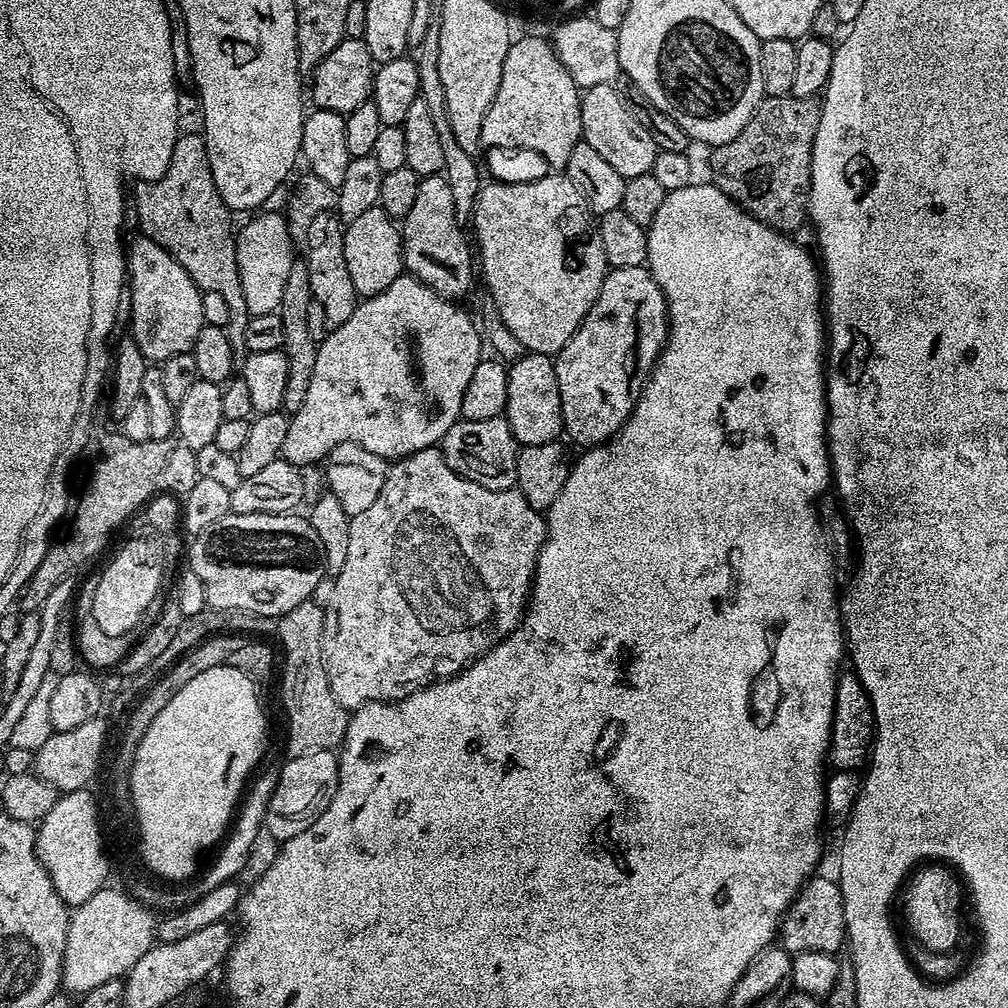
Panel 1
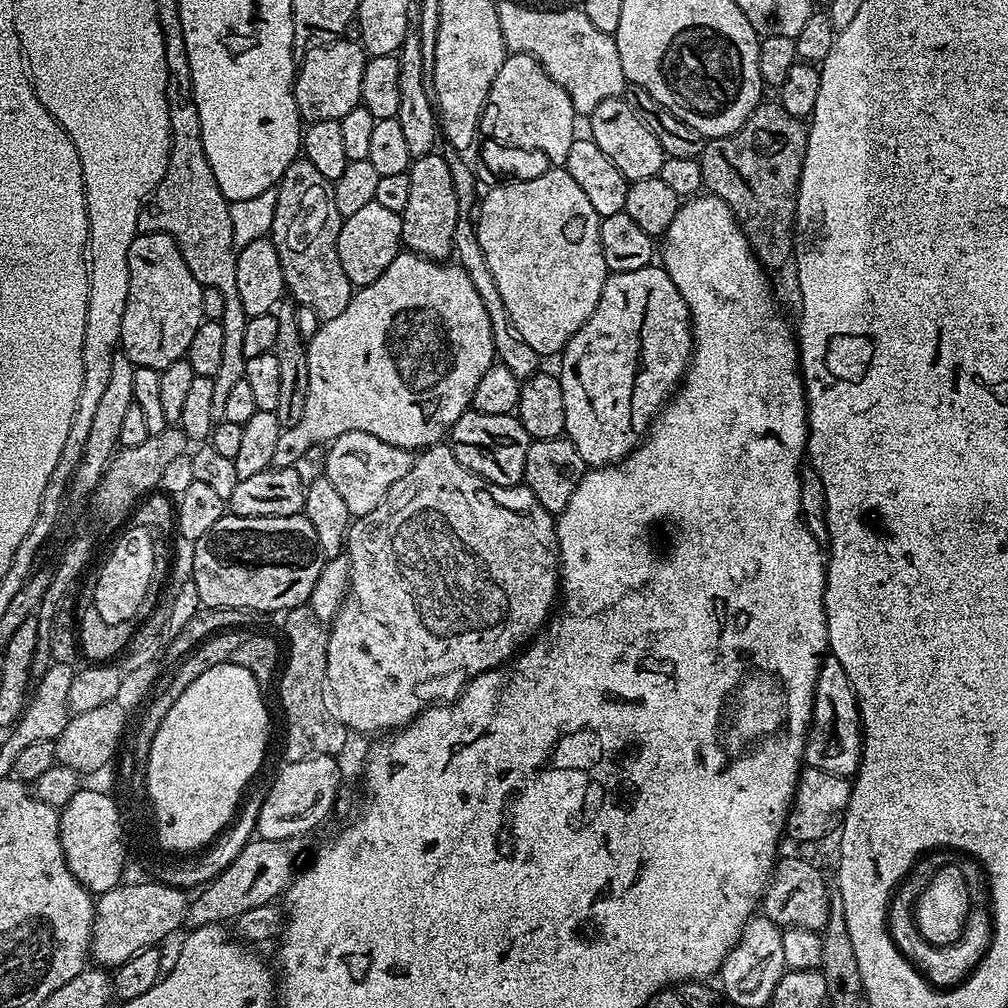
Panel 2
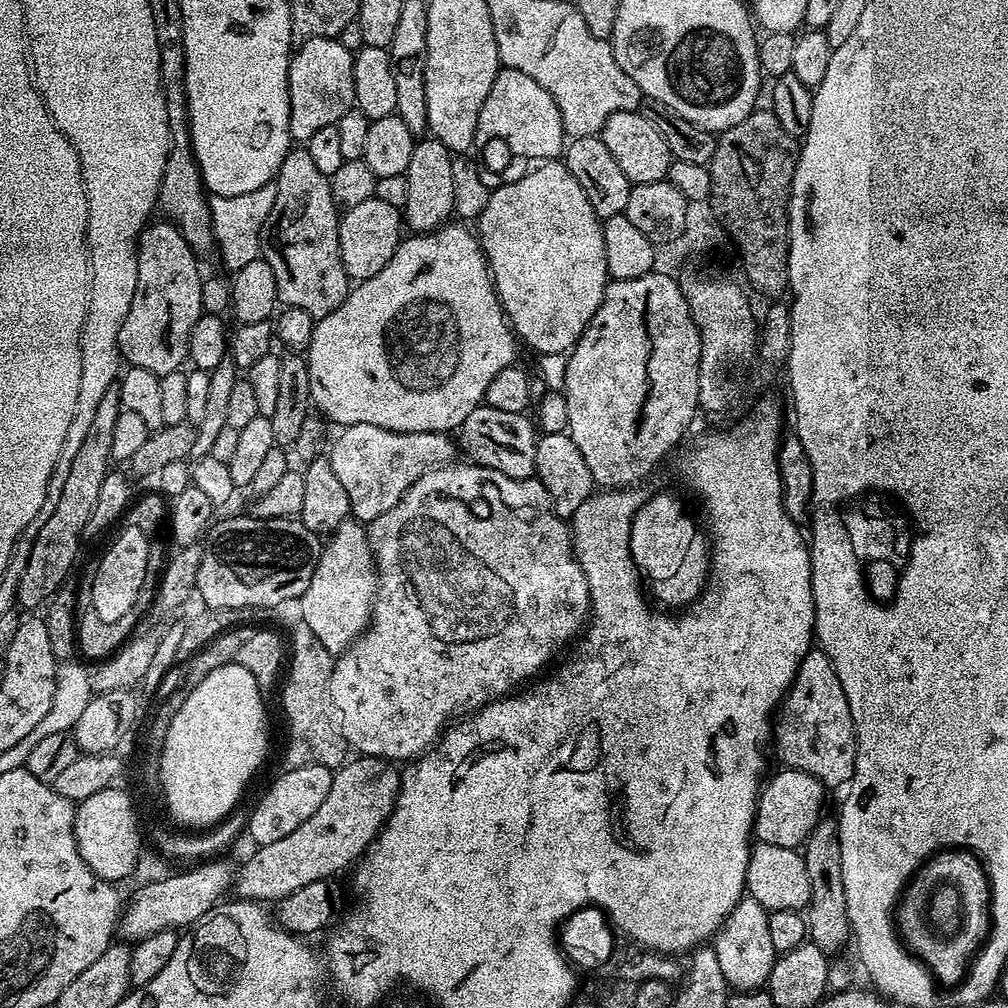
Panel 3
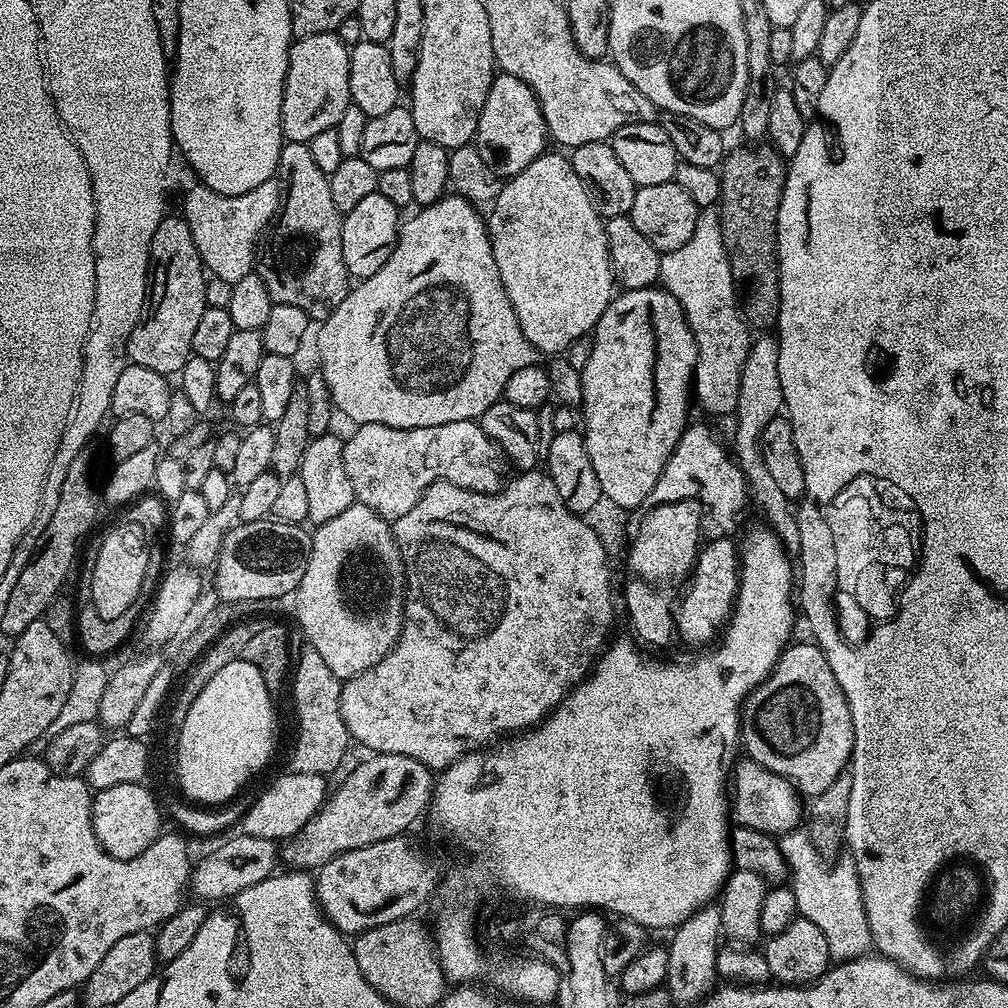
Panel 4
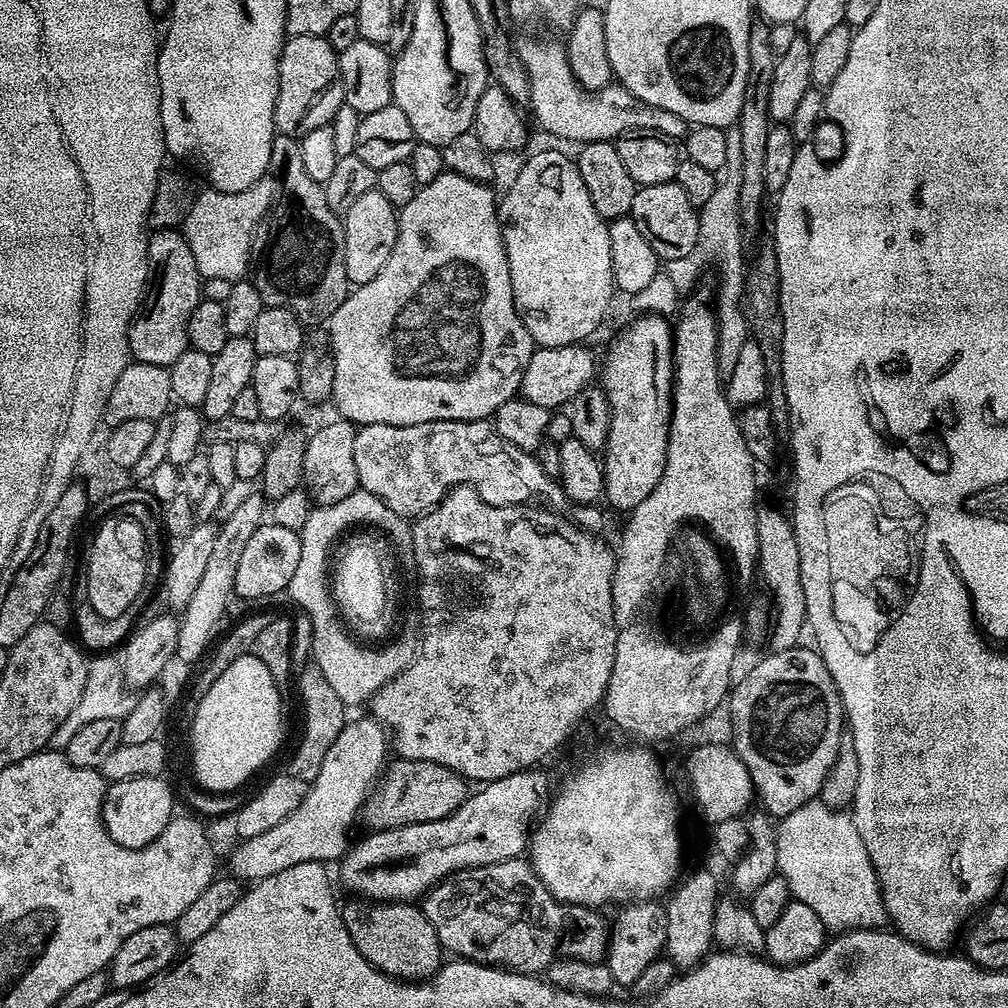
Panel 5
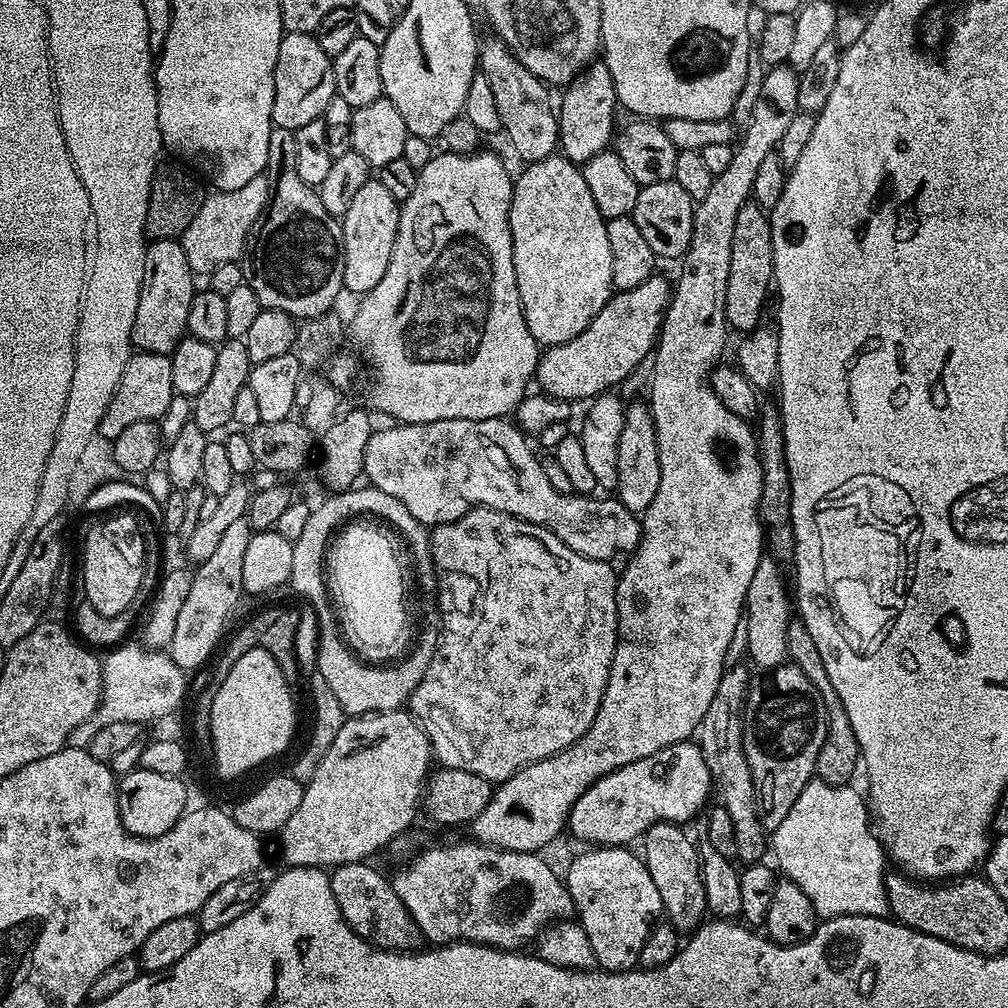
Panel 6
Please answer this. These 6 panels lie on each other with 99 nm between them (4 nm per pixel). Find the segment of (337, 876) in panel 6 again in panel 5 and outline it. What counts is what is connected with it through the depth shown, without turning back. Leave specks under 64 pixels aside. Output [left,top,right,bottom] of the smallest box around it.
[343,898,442,982]

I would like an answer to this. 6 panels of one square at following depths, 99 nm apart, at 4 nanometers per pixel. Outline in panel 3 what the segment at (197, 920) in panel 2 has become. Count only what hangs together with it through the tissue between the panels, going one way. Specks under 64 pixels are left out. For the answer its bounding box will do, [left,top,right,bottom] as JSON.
[234,755,402,902]

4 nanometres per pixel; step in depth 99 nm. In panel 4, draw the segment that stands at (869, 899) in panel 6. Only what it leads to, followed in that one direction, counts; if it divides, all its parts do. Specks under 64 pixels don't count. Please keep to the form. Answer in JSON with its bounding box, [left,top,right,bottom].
[778,830,873,962]

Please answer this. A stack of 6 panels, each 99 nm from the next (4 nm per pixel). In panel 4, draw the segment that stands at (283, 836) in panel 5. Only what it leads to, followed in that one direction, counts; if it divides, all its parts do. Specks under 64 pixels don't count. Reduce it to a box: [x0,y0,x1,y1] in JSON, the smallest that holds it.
[190,834,278,902]

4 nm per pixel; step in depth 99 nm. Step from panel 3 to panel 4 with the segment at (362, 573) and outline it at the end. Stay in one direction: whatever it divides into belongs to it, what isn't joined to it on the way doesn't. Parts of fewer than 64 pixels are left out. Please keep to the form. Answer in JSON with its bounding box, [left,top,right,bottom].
[292,502,400,682]

